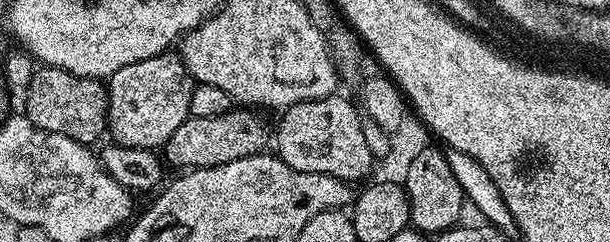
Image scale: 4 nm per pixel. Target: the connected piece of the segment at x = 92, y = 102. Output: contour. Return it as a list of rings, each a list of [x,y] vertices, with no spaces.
[[[40,65],[38,69],[27,86],[25,116],[33,125],[84,144],[95,144],[102,134],[108,133],[109,100],[106,85],[100,79],[77,76],[56,66]]]

